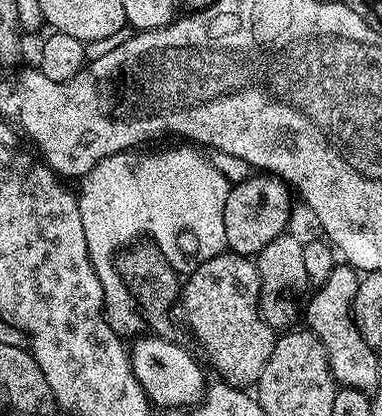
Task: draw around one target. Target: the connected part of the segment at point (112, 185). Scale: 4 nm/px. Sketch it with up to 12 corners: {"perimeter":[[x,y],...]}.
{"perimeter":[[194,146],[112,154],[76,192],[105,318],[145,320],[116,257],[182,274],[227,251],[226,192]]}

